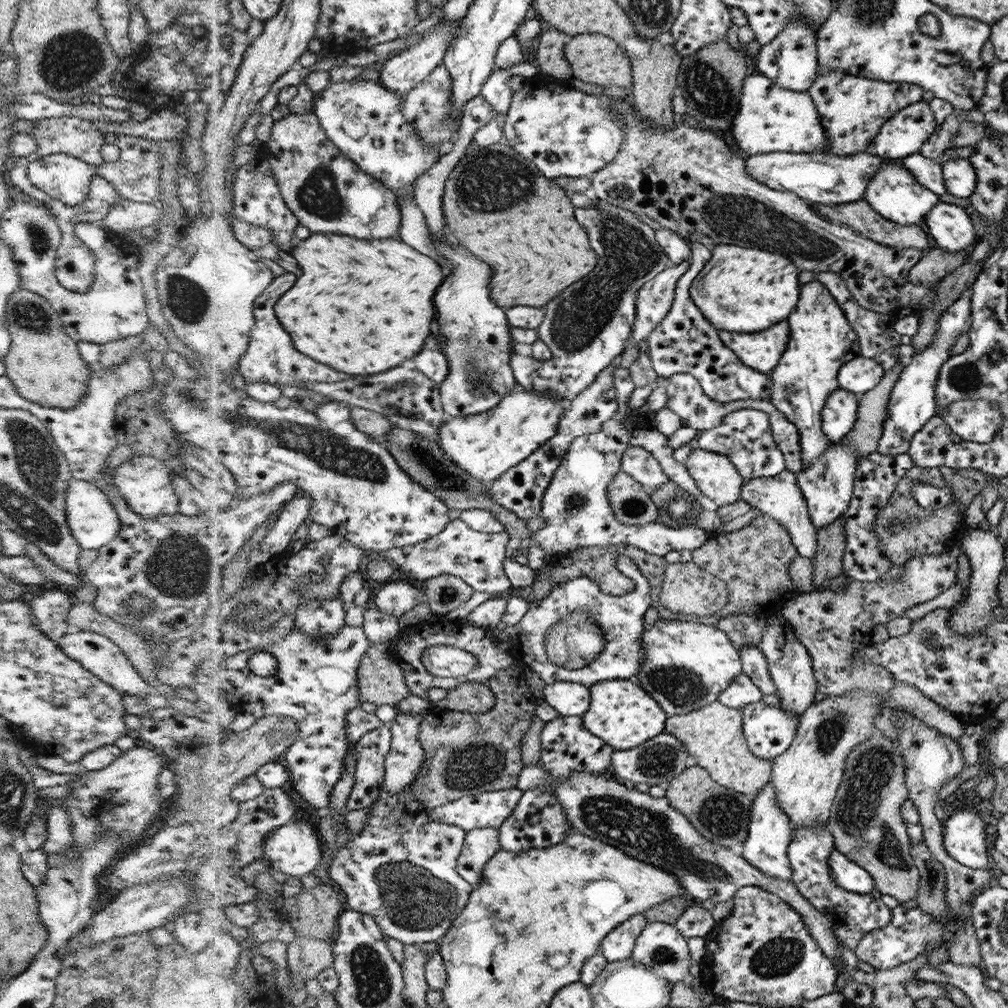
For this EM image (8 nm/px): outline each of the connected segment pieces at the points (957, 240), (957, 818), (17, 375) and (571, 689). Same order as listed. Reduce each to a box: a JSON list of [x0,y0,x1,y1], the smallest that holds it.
[[924,201,978,251],[945,808,986,868],[3,289,92,408],[543,681,592,717]]

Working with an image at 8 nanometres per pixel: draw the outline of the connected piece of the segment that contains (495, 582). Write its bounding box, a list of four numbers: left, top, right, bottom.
[365,518,511,592]

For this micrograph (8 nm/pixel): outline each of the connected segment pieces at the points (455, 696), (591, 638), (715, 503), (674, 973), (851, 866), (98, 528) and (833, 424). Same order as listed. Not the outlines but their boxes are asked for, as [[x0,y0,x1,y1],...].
[[438,684,496,713],[545,609,605,669],[683,449,749,508],[631,922,690,986],[829,849,877,893],[65,478,121,550],[821,388,860,444]]

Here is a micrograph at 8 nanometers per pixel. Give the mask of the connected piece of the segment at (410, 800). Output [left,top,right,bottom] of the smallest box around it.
[330,758,474,945]

